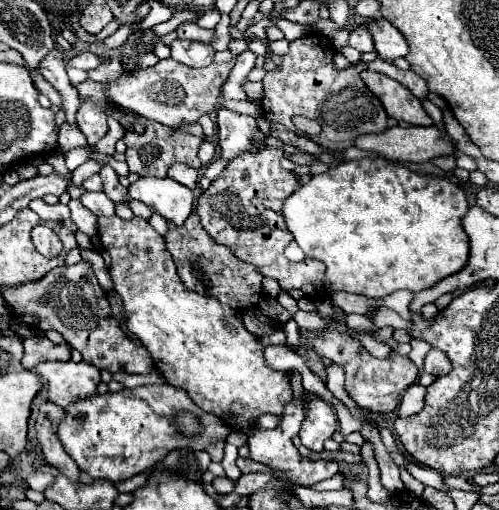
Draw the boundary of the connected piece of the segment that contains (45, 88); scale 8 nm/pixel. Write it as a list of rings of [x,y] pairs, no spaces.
[[[27,68],[27,70],[29,71],[31,77],[34,78],[33,80],[40,93],[45,95],[53,105],[61,106],[62,98],[57,90],[55,90],[36,69],[29,70],[29,68]]]

